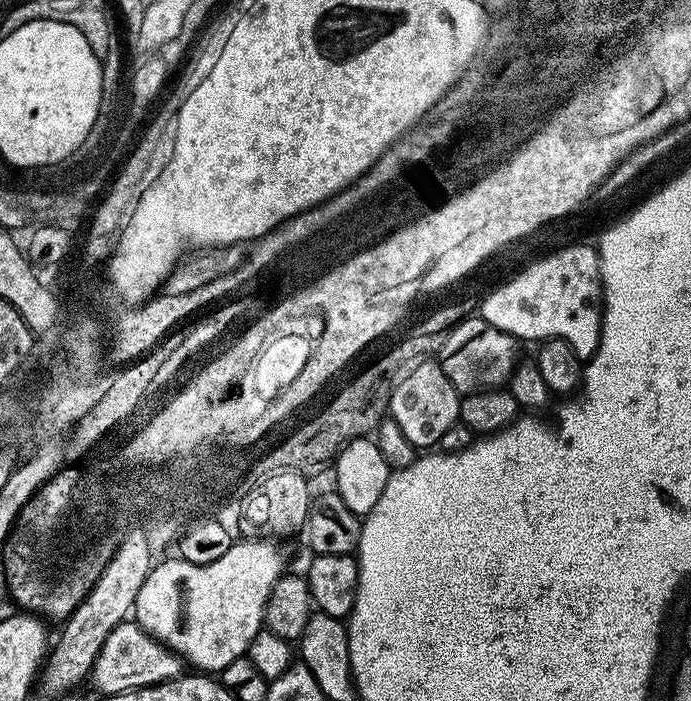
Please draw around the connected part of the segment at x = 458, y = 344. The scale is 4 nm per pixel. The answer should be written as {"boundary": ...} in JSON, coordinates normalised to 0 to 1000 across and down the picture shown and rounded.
{"boundary":[[[673,454],[643,479],[643,492],[634,499],[634,516],[661,559],[711,559],[728,555],[748,529],[747,495],[747,481],[709,465],[699,454]]]}

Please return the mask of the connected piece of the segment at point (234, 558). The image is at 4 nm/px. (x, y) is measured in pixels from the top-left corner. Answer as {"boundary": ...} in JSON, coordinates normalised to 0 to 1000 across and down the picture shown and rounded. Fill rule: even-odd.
{"boundary":[[[353,767],[336,775],[327,790],[298,806],[282,806],[262,796],[227,803],[200,845],[194,866],[197,889],[247,930],[256,930],[262,943],[274,942],[284,951],[279,954],[295,961],[318,961],[357,932],[368,904],[376,902],[382,889],[391,842],[397,842],[397,833],[412,815],[411,793],[399,776],[404,775],[388,767]]]}

